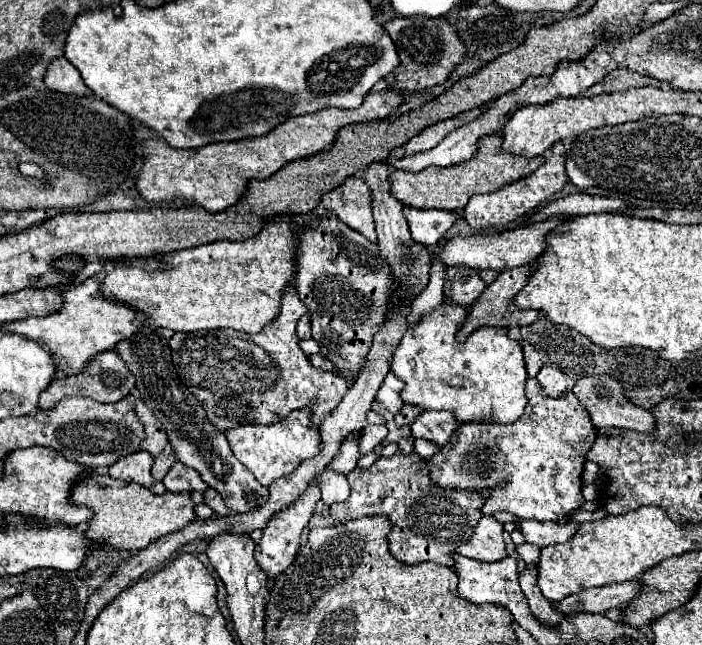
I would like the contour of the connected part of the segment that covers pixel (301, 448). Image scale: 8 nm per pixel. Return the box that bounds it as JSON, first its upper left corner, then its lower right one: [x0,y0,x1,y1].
[224,406,322,486]

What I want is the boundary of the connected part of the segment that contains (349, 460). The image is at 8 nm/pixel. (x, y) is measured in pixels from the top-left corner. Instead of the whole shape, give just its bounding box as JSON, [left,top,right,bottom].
[324,436,360,474]

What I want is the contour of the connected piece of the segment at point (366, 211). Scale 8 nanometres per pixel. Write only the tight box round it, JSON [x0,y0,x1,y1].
[322,178,376,242]

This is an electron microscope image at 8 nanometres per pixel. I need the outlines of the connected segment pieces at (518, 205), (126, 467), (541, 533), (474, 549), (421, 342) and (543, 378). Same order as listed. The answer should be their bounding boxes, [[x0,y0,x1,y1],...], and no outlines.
[[464,144,568,228],[108,452,166,494],[520,520,578,548],[458,516,508,562],[390,304,526,422],[538,366,574,398]]

